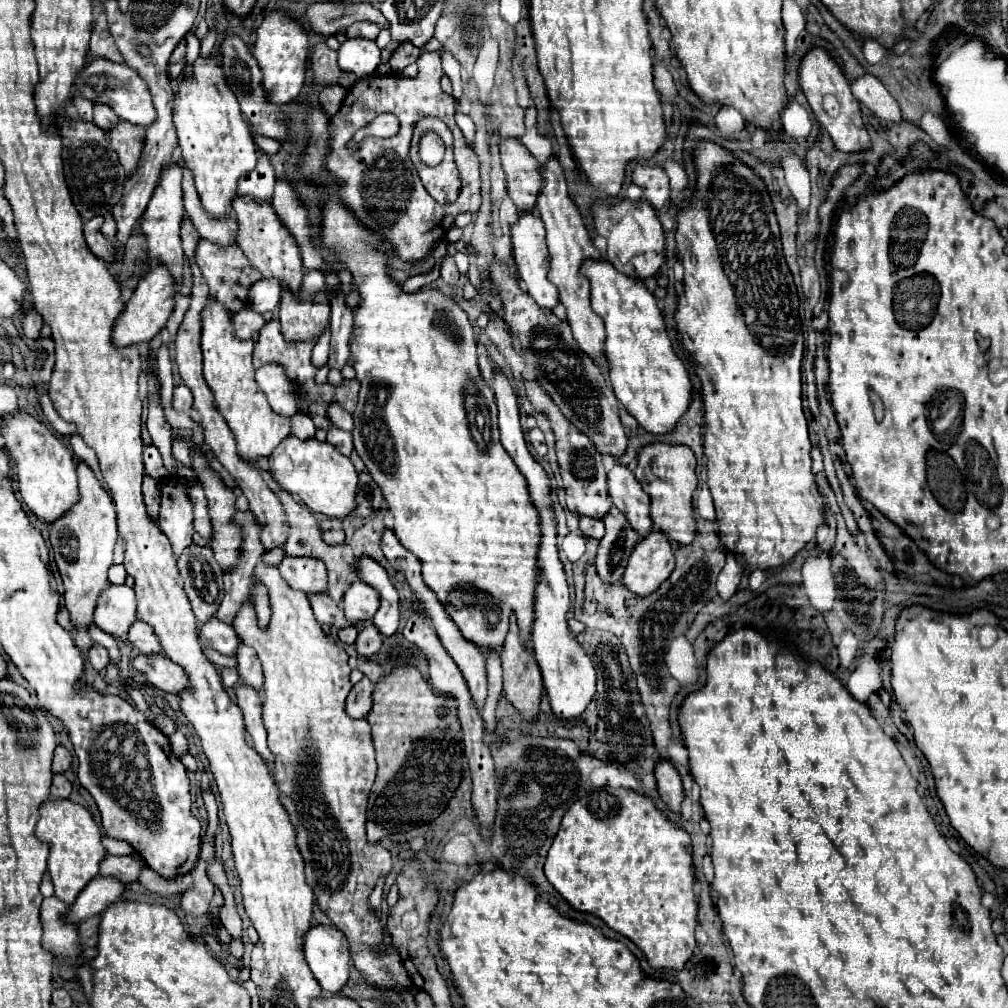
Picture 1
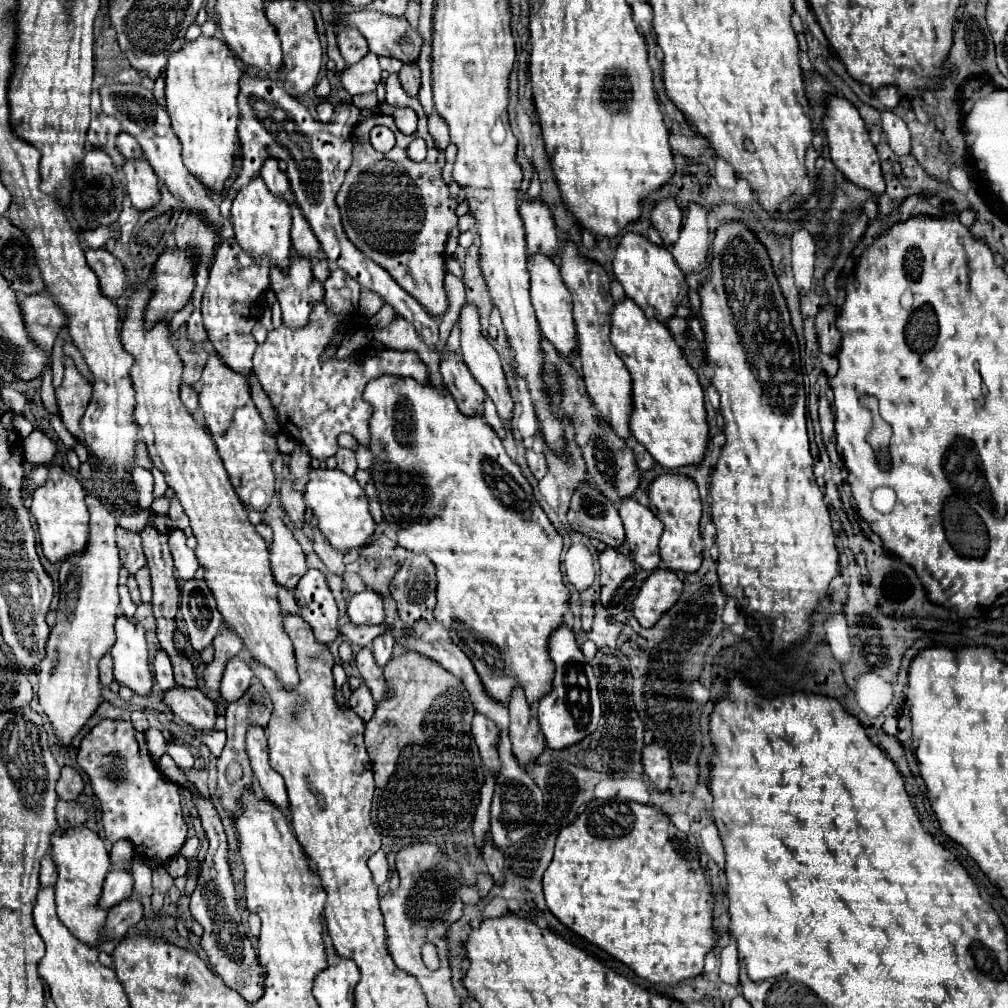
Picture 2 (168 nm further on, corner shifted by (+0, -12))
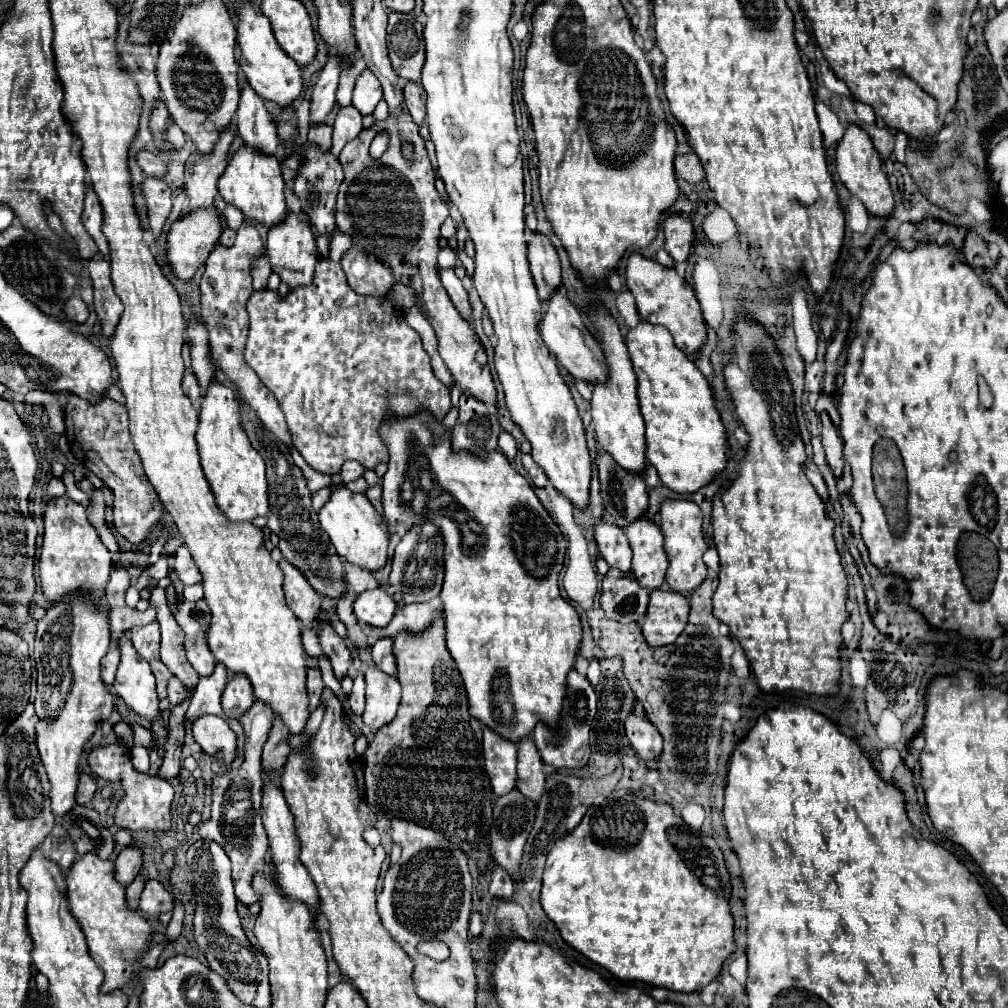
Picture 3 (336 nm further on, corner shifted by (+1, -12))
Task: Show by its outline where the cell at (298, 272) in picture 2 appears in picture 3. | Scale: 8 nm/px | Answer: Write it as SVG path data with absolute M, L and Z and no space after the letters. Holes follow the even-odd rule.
M290 212L282 224L270 228L266 234L266 254L272 264L272 272L278 274L282 284L286 284L290 290L300 288L304 284L312 284L318 254L316 254L316 240L312 236L312 228L306 216Z

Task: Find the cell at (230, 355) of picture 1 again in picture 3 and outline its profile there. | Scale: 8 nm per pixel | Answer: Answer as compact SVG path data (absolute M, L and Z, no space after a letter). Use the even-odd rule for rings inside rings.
M212 382L200 406L200 428L196 432L200 462L216 494L220 510L234 522L252 520L268 514L268 484L264 458L252 448L240 418L240 400L234 388Z

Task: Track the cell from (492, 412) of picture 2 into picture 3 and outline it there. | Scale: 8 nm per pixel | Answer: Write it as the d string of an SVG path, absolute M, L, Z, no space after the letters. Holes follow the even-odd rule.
M500 430L500 436L498 436L498 448L506 454L508 460L514 460L514 456L516 456L516 452L518 452L512 434L506 432L506 430Z

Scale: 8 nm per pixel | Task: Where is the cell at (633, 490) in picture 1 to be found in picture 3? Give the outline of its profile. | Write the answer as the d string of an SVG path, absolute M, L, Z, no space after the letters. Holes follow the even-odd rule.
M638 518L630 528L624 530L630 542L630 548L634 552L632 556L632 572L636 580L648 588L656 590L664 582L664 574L668 568L668 558L664 552L662 542L662 530L656 526L656 522Z

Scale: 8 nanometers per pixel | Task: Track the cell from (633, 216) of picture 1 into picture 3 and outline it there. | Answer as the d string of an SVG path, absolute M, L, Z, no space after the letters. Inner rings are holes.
M638 252L630 254L626 264L626 286L636 298L636 308L640 318L650 324L664 326L672 334L676 346L684 350L688 358L692 358L704 344L706 328L704 328L702 310L694 296L692 286L684 286L684 284L686 280L674 268L666 268L652 258L644 258Z

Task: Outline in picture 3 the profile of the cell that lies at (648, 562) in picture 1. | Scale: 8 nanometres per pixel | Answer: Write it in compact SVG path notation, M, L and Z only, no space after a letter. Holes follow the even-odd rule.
M656 588L650 594L650 604L646 608L642 634L650 646L672 644L684 630L690 612L690 602L680 592L670 592L666 588Z

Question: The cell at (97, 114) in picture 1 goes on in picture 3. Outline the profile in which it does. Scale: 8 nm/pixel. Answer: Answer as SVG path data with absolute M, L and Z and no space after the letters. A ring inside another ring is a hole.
M140 150L136 156L138 166L144 170L148 176L162 176L166 172L166 160L160 154L152 154L148 150Z

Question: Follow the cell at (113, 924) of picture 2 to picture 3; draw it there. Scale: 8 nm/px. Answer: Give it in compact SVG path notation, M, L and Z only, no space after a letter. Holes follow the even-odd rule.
M138 876L128 888L126 888L126 904L130 910L138 910L138 900L140 900L140 892L144 888L144 878Z

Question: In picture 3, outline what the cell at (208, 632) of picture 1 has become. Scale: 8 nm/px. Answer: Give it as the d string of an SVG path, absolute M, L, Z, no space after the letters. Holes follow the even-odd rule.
M232 676L222 694L222 708L228 718L238 718L254 702L254 690L244 676Z

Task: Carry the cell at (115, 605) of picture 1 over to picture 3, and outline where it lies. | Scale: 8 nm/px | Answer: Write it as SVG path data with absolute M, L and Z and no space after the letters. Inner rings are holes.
M130 630L122 634L122 638L118 640L118 648L120 664L116 672L114 692L138 716L154 720L156 716L160 716L154 674L150 670L150 664L142 656L138 656L138 652L134 652L134 646L130 644Z

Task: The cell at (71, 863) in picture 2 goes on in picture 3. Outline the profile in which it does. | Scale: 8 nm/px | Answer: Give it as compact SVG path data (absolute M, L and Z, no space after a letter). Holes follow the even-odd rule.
M86 852L74 860L70 870L66 872L66 896L70 904L70 912L78 920L92 960L104 970L102 992L112 992L122 988L132 978L132 964L138 956L142 956L148 948L152 928L140 912L132 912L126 906L124 886L114 880L114 866L110 860L102 860L94 852Z

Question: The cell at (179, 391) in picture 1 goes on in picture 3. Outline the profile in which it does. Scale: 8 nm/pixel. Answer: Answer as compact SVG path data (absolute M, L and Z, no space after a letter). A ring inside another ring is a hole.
M188 372L186 376L184 376L184 380L182 380L182 390L184 390L184 394L192 400L192 402L198 402L200 400L200 384L198 384L198 380L196 380L196 376L192 374L192 372Z

